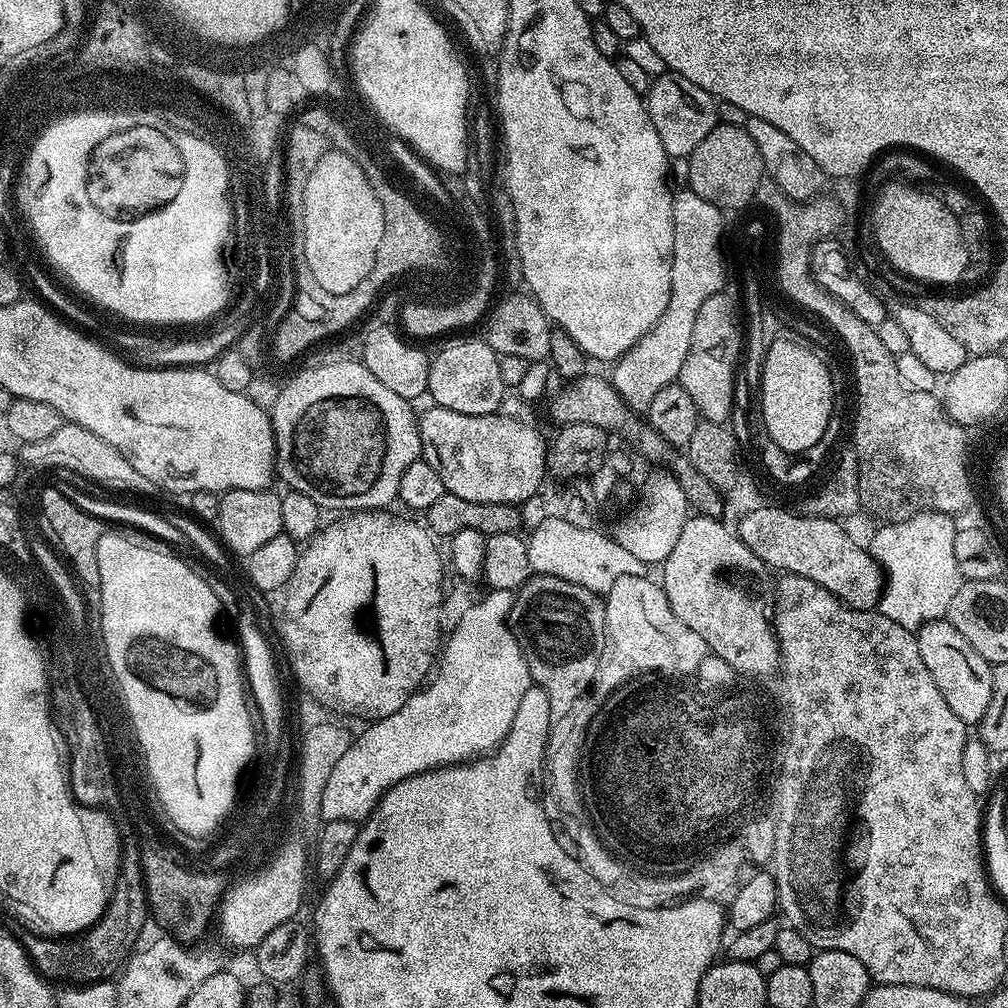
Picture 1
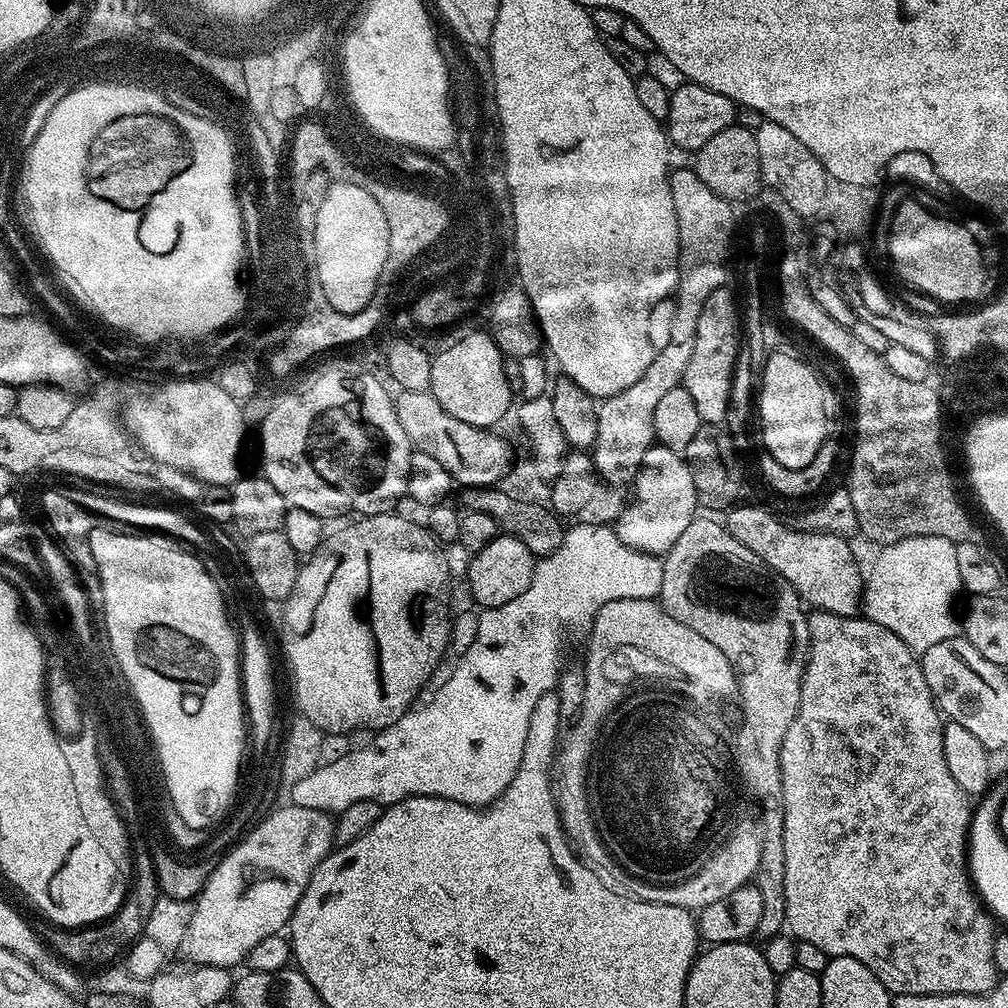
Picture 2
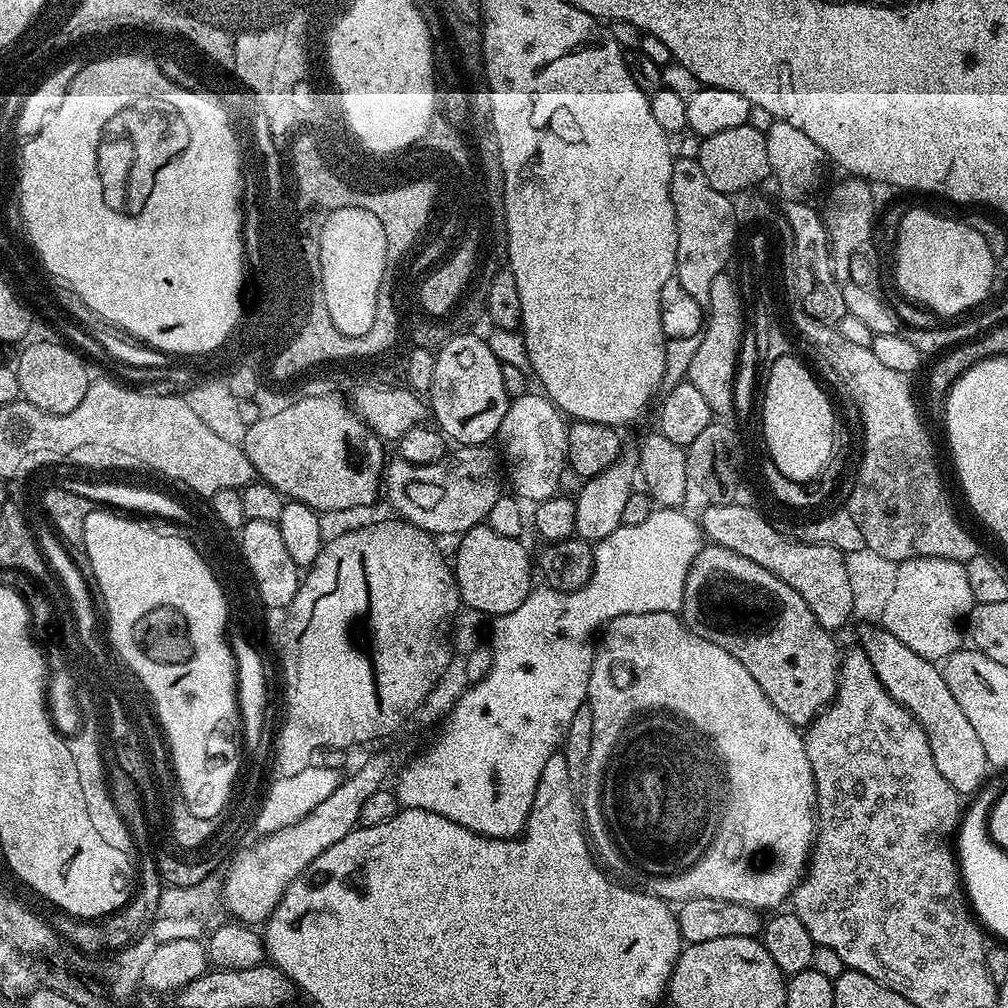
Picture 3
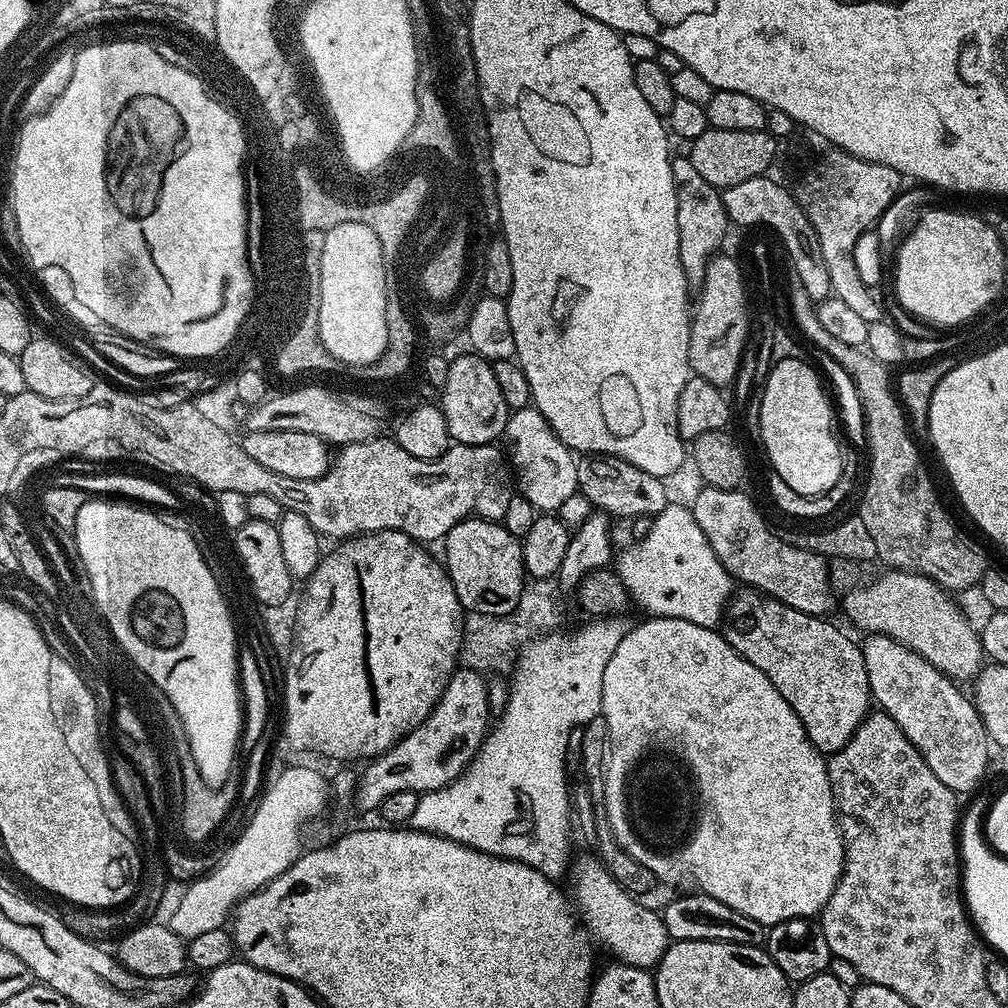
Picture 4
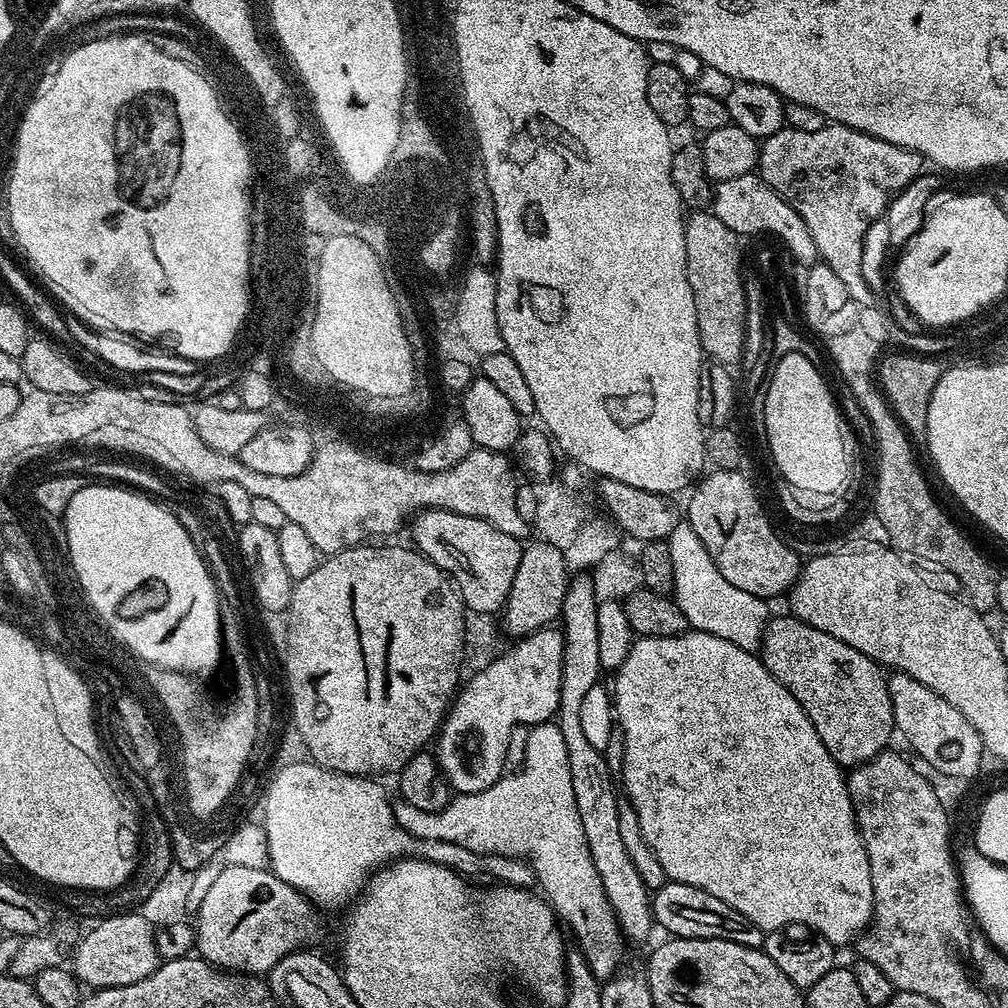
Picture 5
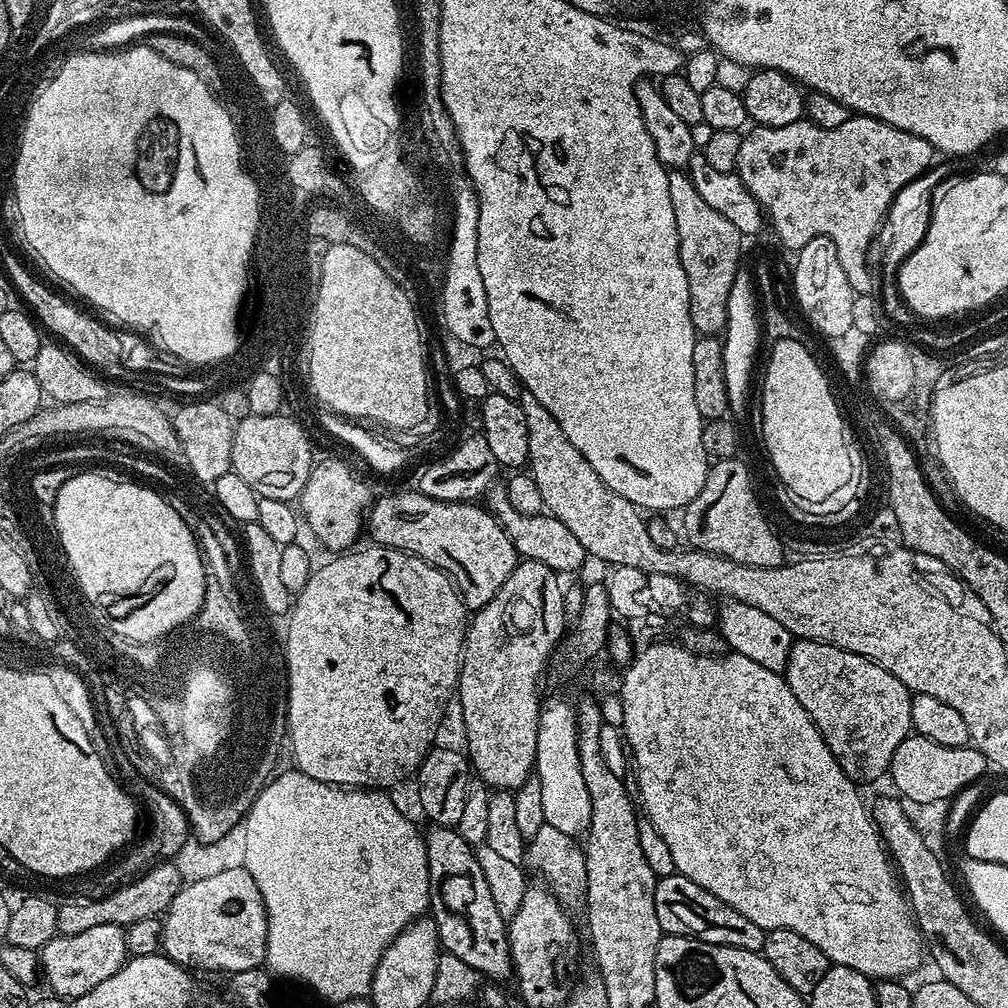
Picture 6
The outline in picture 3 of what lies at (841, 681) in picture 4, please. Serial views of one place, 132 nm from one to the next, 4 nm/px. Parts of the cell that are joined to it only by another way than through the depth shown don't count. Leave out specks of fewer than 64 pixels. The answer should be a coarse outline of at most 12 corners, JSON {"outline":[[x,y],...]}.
{"outline":[[717,544],[682,619],[807,726],[840,681],[835,635],[798,590]]}

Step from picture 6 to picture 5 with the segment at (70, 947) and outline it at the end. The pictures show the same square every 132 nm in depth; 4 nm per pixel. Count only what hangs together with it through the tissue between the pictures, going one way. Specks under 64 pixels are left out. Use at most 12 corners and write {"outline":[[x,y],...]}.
{"outline":[[139,911],[93,923],[70,971],[89,989],[142,982],[162,961]]}

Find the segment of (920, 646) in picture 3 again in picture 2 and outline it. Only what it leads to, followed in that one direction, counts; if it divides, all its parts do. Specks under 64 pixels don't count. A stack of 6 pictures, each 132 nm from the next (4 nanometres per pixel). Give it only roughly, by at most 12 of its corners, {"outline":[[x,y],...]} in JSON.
{"outline":[[957,543],[883,545],[867,619],[923,654],[961,635]]}

